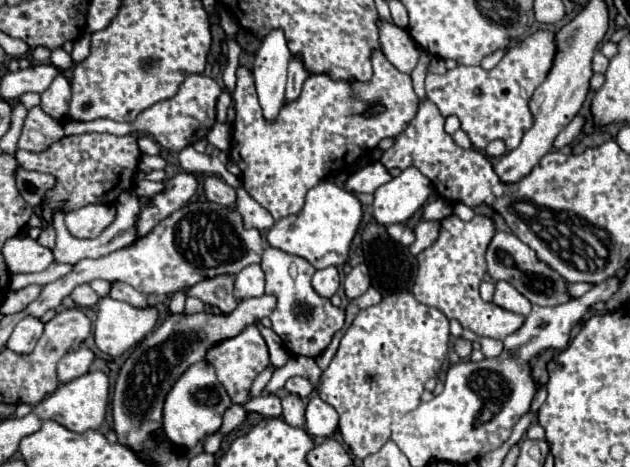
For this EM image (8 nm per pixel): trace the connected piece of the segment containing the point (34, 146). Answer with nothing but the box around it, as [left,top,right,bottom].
[19,106,65,152]

